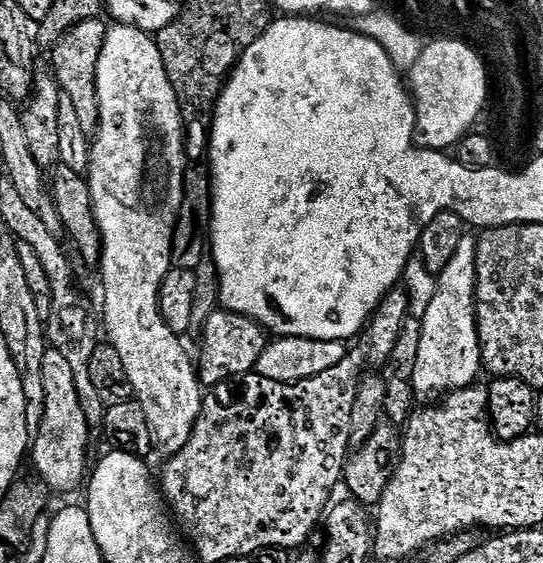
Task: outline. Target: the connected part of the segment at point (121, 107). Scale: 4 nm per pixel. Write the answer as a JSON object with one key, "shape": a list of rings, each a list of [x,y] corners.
{"shape":[[[116,24],[108,28],[108,36],[104,39],[102,54],[98,58],[98,70],[96,71],[96,93],[100,103],[100,116],[96,120],[96,131],[91,137],[91,152],[89,154],[89,166],[86,179],[90,186],[90,198],[94,202],[94,218],[98,222],[100,237],[104,243],[104,253],[100,256],[98,271],[104,279],[104,320],[102,316],[102,328],[108,331],[107,343],[116,348],[122,364],[125,366],[127,383],[132,383],[135,399],[140,401],[142,410],[146,410],[146,422],[150,422],[150,438],[153,449],[161,452],[164,458],[178,454],[186,442],[190,442],[190,434],[196,425],[196,419],[200,413],[202,403],[202,385],[198,375],[197,365],[188,357],[184,349],[181,337],[164,320],[160,313],[160,287],[169,272],[173,271],[172,243],[176,237],[176,225],[181,223],[180,211],[184,208],[184,171],[188,168],[188,156],[184,153],[184,127],[186,121],[180,112],[180,99],[176,96],[174,86],[166,74],[166,66],[162,62],[162,54],[158,50],[155,39],[149,33],[138,30],[134,24]]]}

